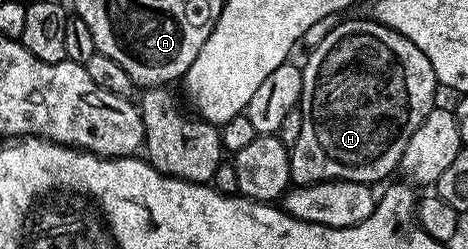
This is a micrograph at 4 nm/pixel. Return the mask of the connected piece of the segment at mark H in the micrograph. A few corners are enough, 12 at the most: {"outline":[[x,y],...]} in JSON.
{"outline":[[339,20],[305,54],[290,180],[385,182],[440,89]]}

